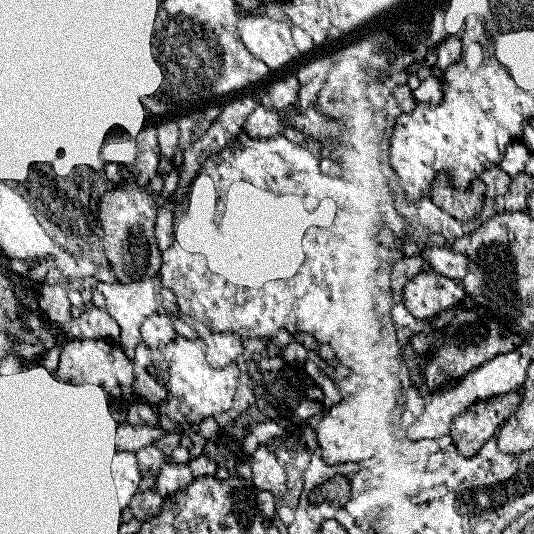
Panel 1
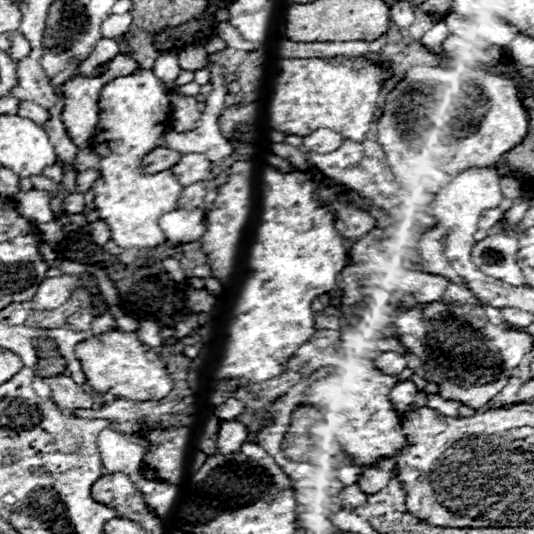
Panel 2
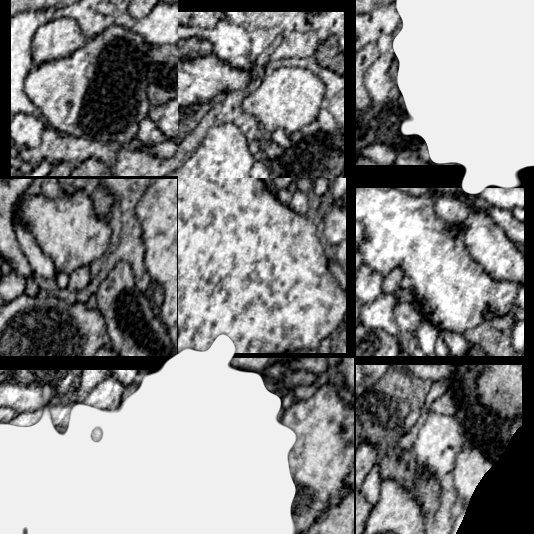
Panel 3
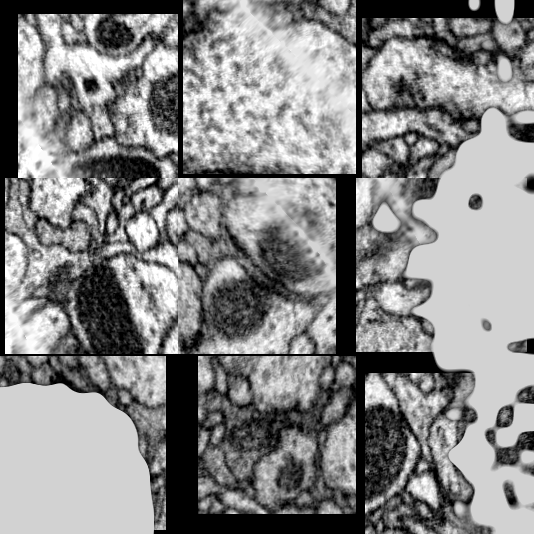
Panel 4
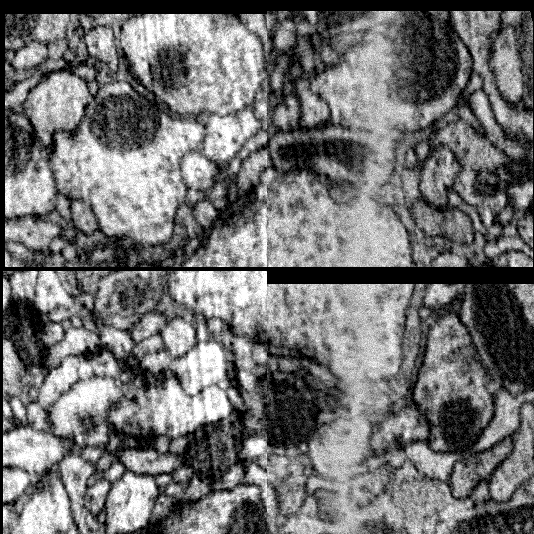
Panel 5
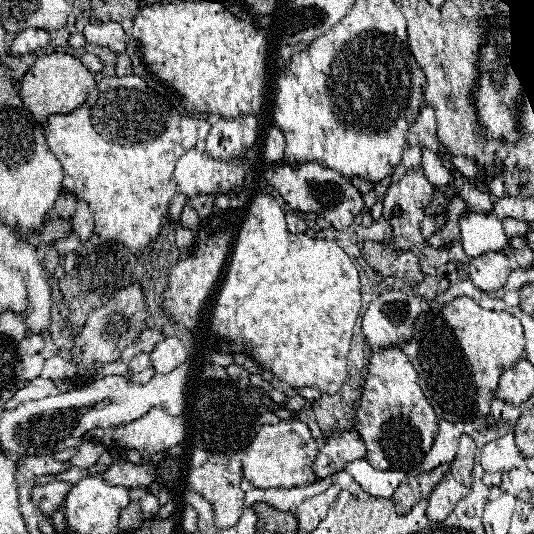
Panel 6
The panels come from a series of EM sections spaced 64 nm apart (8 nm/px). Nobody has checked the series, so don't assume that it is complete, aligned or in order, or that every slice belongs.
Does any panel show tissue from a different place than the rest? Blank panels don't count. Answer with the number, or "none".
none

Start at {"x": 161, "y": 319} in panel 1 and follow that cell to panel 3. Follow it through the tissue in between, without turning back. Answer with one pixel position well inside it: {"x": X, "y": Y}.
{"x": 367, "y": 285}

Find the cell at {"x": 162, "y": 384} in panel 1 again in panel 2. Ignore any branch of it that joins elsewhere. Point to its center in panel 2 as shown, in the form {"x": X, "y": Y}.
{"x": 161, "y": 159}

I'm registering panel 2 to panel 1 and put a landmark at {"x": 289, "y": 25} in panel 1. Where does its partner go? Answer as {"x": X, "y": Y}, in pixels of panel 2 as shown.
{"x": 500, "y": 202}

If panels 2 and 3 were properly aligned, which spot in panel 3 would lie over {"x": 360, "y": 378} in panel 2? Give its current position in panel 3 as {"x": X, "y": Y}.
{"x": 80, "y": 255}

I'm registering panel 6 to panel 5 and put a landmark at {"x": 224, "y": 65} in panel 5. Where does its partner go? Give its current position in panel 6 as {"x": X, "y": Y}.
{"x": 238, "y": 66}

